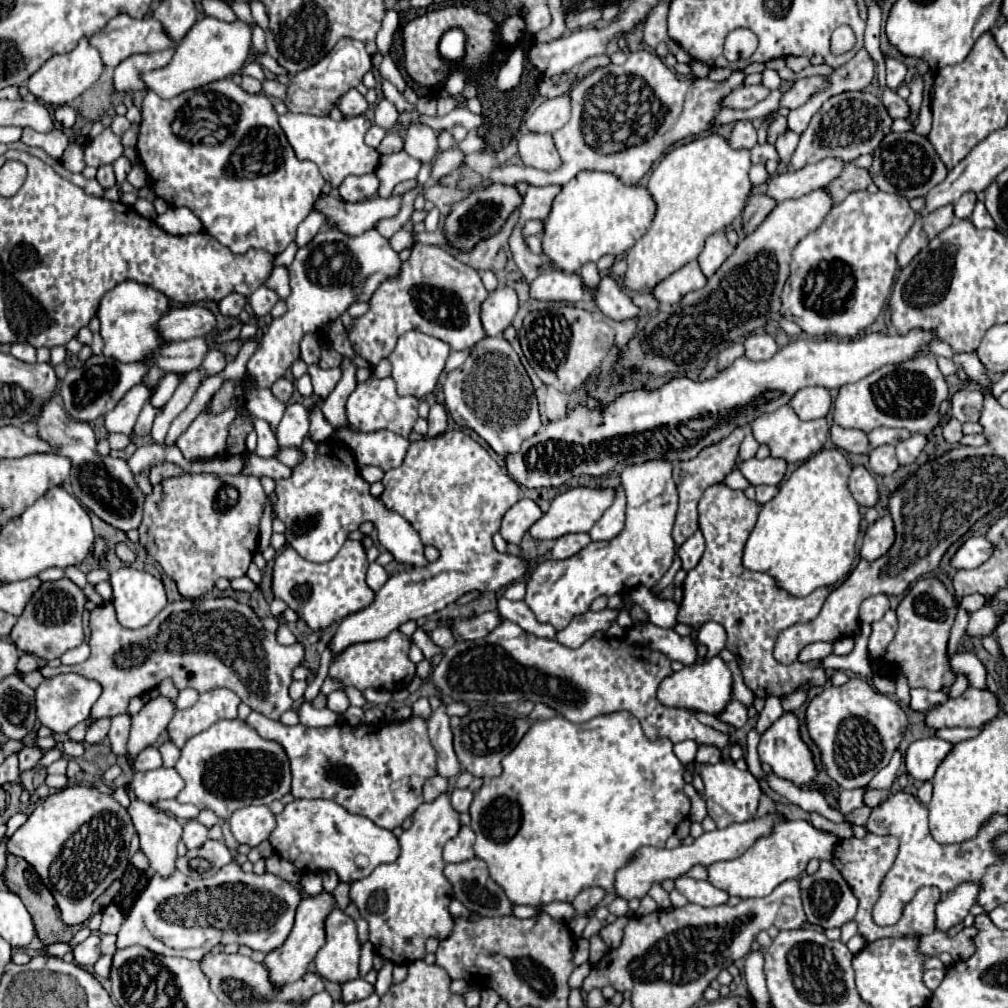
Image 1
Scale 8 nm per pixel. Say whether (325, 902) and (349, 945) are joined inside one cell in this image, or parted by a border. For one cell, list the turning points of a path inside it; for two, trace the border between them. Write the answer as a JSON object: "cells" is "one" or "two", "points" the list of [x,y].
{"cells":"two","points":[[314,961],[317,952],[321,950],[321,948],[325,945],[326,942],[325,922],[327,921],[329,914],[331,914],[331,912],[338,907]]}

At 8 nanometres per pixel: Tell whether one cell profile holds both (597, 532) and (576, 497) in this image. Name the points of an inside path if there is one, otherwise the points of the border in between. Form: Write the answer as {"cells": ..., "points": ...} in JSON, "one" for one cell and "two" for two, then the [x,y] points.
{"cells":"two","points":[[589,533],[594,523],[613,504],[614,489]]}

